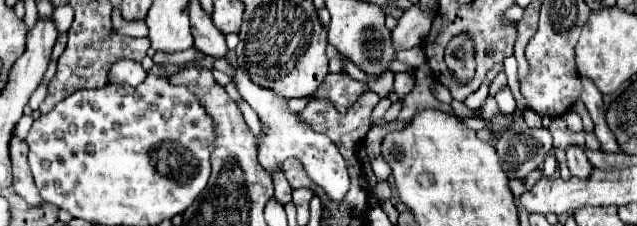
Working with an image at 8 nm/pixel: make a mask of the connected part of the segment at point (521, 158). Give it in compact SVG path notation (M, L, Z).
M527 128L523 132L507 130L497 138L495 148L497 148L501 168L505 170L505 174L509 178L525 178L531 170L543 166L543 160L549 156L549 152L553 148L553 138L551 138L551 132L547 128Z

